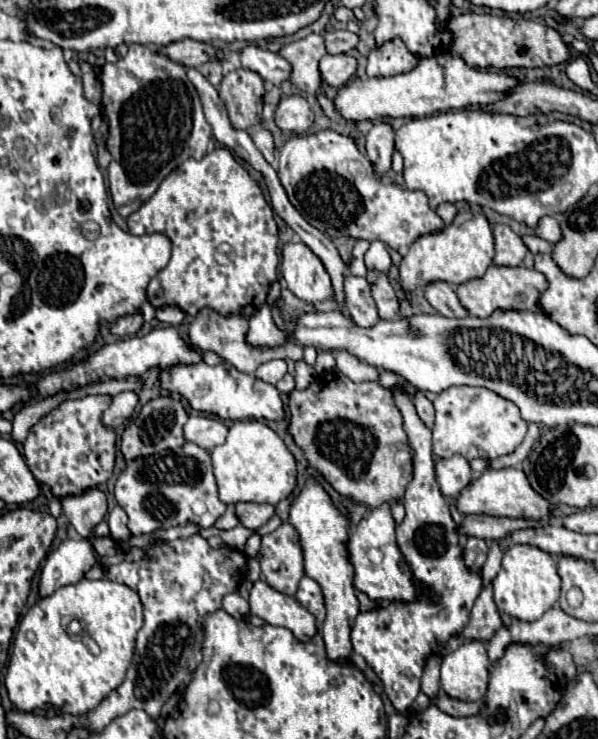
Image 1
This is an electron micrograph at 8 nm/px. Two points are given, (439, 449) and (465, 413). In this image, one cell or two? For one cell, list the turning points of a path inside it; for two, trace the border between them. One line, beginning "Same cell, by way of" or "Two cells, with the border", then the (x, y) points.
Same cell, by way of (452, 432)

